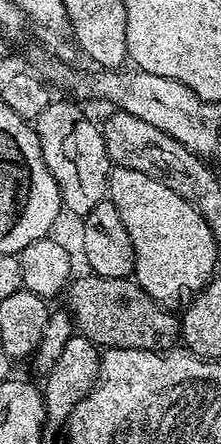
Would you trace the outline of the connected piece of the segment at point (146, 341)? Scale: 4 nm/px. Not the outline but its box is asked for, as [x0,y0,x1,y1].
[67,272,181,352]

